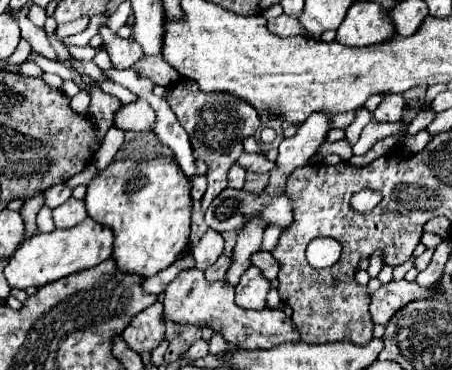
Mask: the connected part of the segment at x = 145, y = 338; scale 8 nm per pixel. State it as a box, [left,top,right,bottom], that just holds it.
[122,302,164,354]

